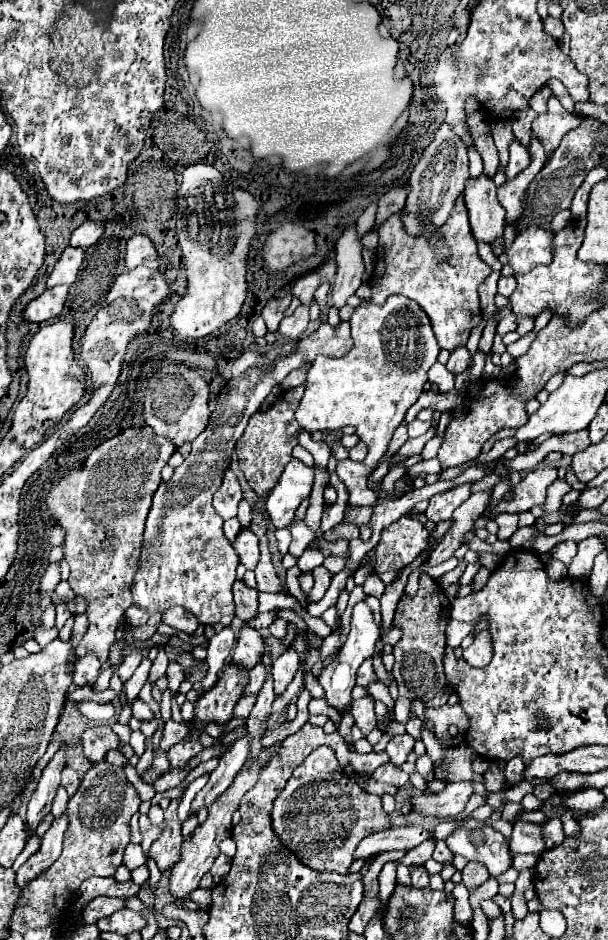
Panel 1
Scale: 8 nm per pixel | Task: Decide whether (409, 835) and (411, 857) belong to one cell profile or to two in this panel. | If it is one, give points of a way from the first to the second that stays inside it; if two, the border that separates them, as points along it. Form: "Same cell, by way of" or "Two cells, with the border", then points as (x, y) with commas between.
Two cells, with the border (407, 851), (410, 851), (416, 848), (421, 843), (423, 843), (424, 841), (427, 841), (430, 838), (430, 832)

